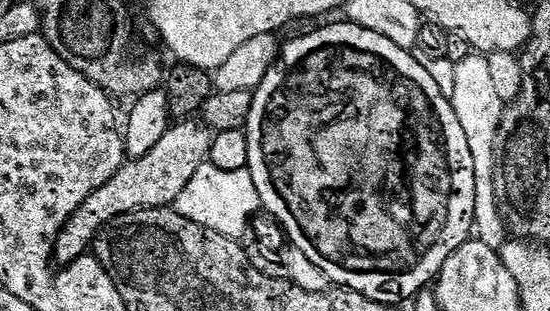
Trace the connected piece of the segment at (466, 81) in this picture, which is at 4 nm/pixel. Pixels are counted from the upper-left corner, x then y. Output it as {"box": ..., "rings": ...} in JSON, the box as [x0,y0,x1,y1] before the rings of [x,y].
{"box":[451,52,507,252],"rings":[[[477,52],[470,55],[470,58],[465,58],[462,62],[458,61],[455,65],[455,88],[451,101],[453,111],[459,116],[459,124],[463,124],[463,132],[467,132],[467,144],[471,148],[471,156],[475,164],[475,192],[477,193],[473,217],[475,234],[482,244],[497,252],[507,240],[505,222],[493,201],[493,149],[497,139],[497,129],[501,123],[503,104],[495,93],[491,72],[487,69],[488,57]]]}

